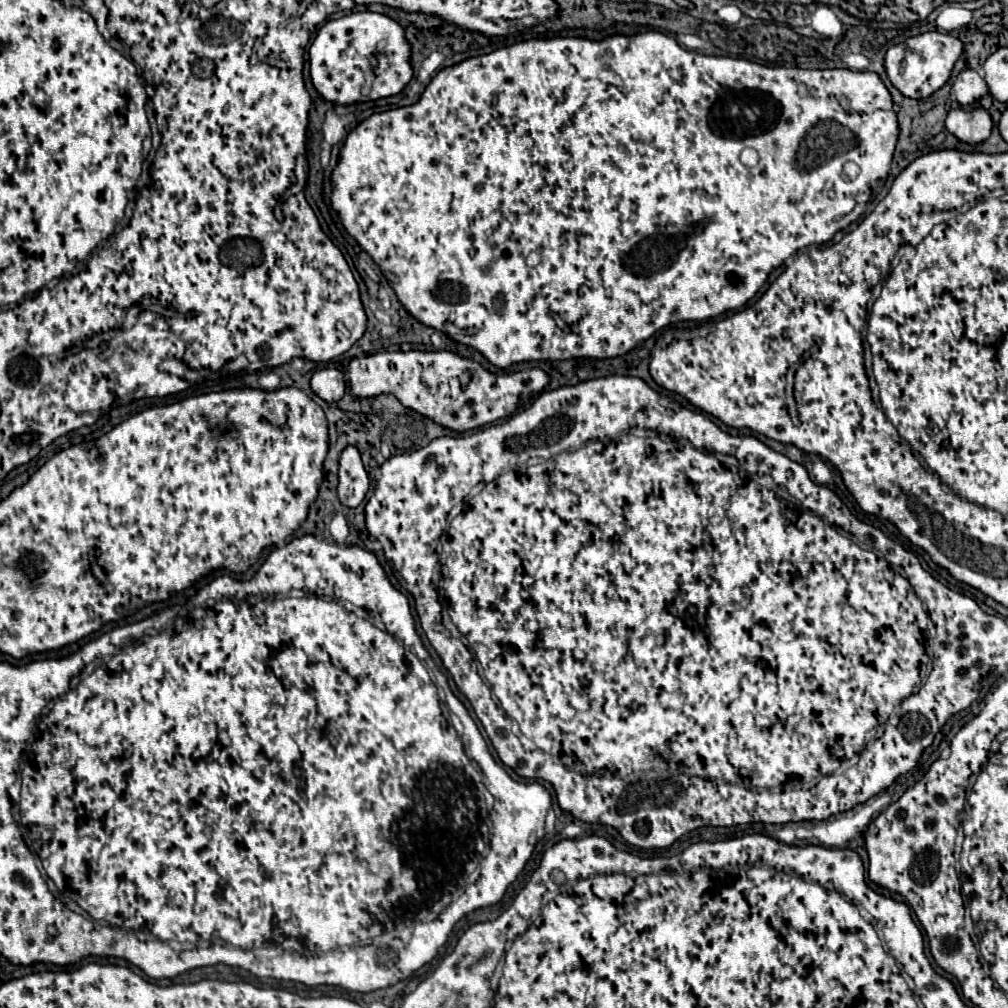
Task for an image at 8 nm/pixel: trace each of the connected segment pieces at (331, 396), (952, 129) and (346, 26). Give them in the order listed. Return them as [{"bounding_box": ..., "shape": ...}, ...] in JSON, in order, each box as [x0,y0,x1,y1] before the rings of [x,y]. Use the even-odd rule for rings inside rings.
[{"bounding_box":[312,368,346,402],"shape":[[[324,368],[314,372],[312,376],[312,390],[326,402],[340,400],[344,396],[346,384],[344,384],[344,374],[334,368]]]},{"bounding_box":[946,108,992,144],"shape":[[[976,108],[976,110],[952,110],[946,118],[946,128],[950,134],[954,134],[960,142],[966,144],[978,144],[984,142],[992,132],[992,118],[988,112]]]},{"bounding_box":[310,10,414,106],"shape":[[[368,10],[354,12],[338,20],[330,20],[318,30],[310,46],[310,78],[312,78],[316,92],[334,106],[350,106],[358,102],[390,98],[390,96],[400,94],[406,88],[406,84],[414,78],[410,52],[412,52],[412,46],[404,36],[404,28],[398,22],[394,22],[392,18],[384,14],[376,14]]]}]

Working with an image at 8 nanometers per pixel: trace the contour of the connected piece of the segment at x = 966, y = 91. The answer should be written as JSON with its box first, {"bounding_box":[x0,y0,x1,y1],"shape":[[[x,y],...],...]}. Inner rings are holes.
{"bounding_box":[952,68,988,106],"shape":[[[966,68],[956,76],[952,84],[952,92],[962,106],[970,106],[976,104],[988,92],[988,84],[978,76],[976,70]]]}

